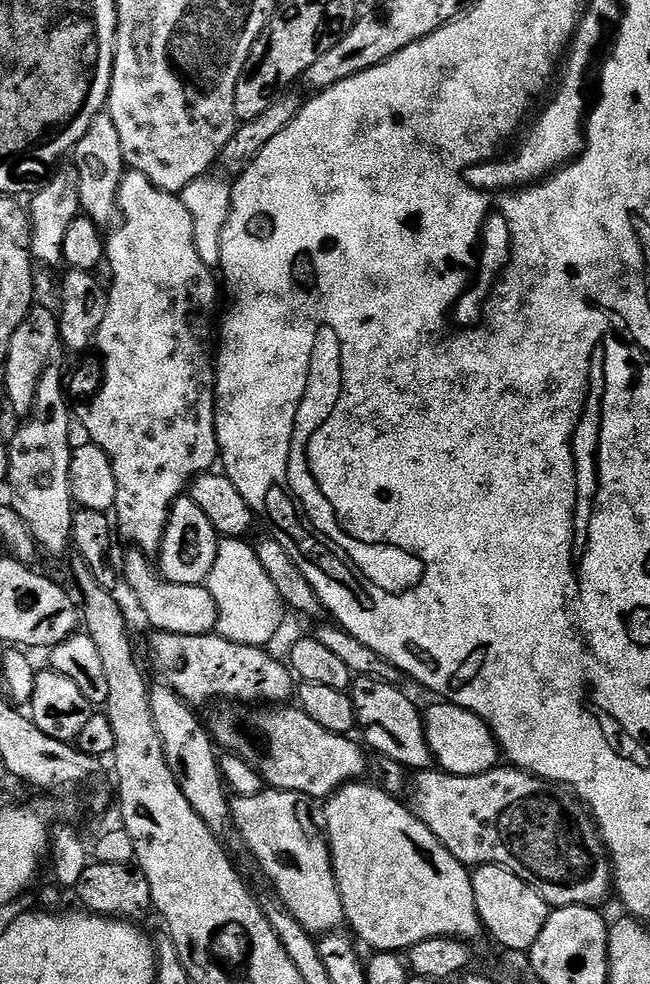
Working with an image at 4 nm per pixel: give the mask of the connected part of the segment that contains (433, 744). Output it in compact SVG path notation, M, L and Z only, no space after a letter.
M447 702L436 703L440 704L432 704L428 709L425 707L422 715L424 718L426 742L432 751L432 759L443 771L455 776L477 776L478 774L486 774L490 769L497 767L501 763L500 743L496 741L496 736L490 730L487 722L482 718L478 718L478 714L474 714L465 708L460 708L456 704Z

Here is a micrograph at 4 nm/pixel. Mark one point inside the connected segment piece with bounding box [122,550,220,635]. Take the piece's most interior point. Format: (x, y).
(190, 609)

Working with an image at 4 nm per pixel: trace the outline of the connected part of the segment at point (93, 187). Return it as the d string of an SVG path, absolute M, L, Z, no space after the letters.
M106 110L99 112L94 122L90 122L86 134L82 134L82 138L75 146L75 156L74 167L78 174L78 198L81 213L89 216L95 224L111 225L118 216L118 190L126 171L126 165L122 154L122 141L118 139L118 130L114 130L114 118L110 118Z

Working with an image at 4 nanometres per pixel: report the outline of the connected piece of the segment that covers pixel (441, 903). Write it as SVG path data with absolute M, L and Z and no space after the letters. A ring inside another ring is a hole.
M353 782L344 784L328 797L322 824L328 837L334 874L344 907L347 927L361 945L377 948L377 953L403 953L418 942L447 936L472 942L482 932L480 915L474 902L472 872L430 829L423 824L411 807L385 792L375 783Z

